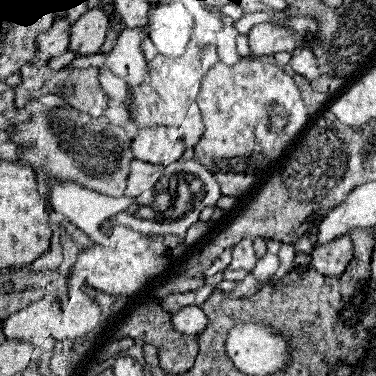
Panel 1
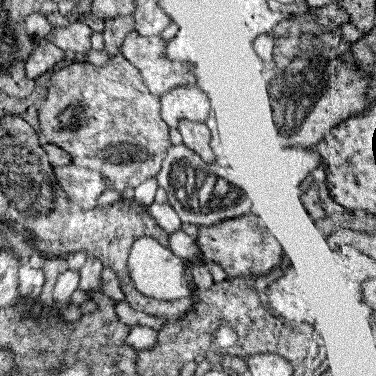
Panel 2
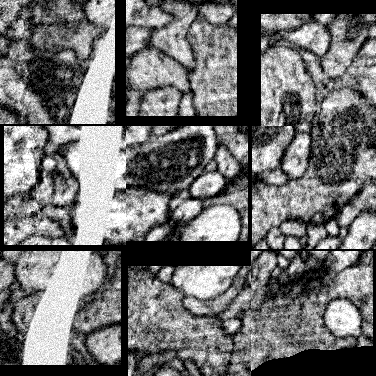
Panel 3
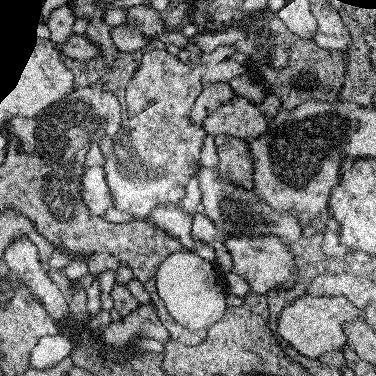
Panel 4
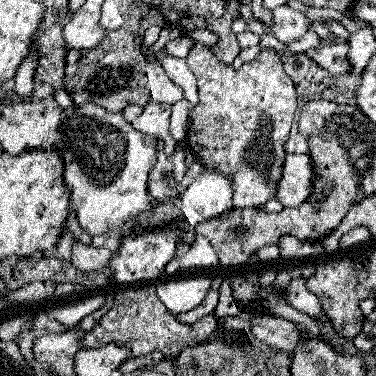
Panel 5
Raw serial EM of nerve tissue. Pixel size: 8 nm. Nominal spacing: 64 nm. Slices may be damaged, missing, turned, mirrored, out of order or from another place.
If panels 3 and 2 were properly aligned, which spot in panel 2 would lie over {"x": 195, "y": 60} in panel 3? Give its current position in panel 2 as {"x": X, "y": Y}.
{"x": 140, "y": 93}

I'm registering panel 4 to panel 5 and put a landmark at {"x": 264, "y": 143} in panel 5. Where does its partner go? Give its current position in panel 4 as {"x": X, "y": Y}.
{"x": 119, "y": 155}

